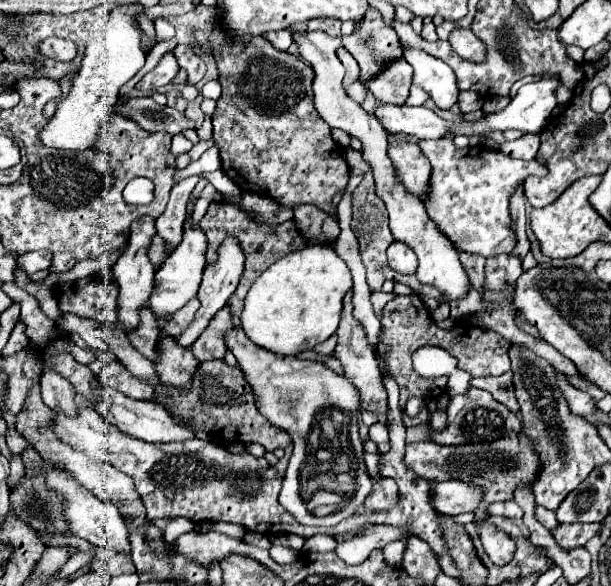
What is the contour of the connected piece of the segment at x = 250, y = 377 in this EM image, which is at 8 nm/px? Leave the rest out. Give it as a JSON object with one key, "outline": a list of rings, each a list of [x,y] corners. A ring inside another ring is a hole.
{"outline":[[[234,326],[232,330],[226,332],[226,348],[236,356],[246,382],[252,386],[260,414],[264,414],[274,426],[280,426],[282,430],[286,430],[292,438],[294,454],[290,458],[290,464],[288,464],[288,470],[286,470],[284,482],[282,482],[282,490],[280,490],[280,498],[278,498],[280,504],[304,526],[336,526],[342,518],[348,518],[358,506],[364,504],[364,498],[372,490],[372,478],[364,470],[361,477],[357,478],[358,488],[350,500],[350,504],[336,514],[318,518],[306,510],[306,504],[300,496],[300,470],[304,466],[304,456],[308,456],[306,446],[308,446],[310,434],[314,432],[314,422],[320,422],[322,418],[330,416],[332,410],[338,408],[336,404],[358,404],[360,394],[358,394],[356,386],[348,378],[344,378],[344,374],[336,374],[320,360],[300,360],[294,356],[276,356],[272,352],[266,352],[266,350],[254,346],[244,336],[240,326]]]}

